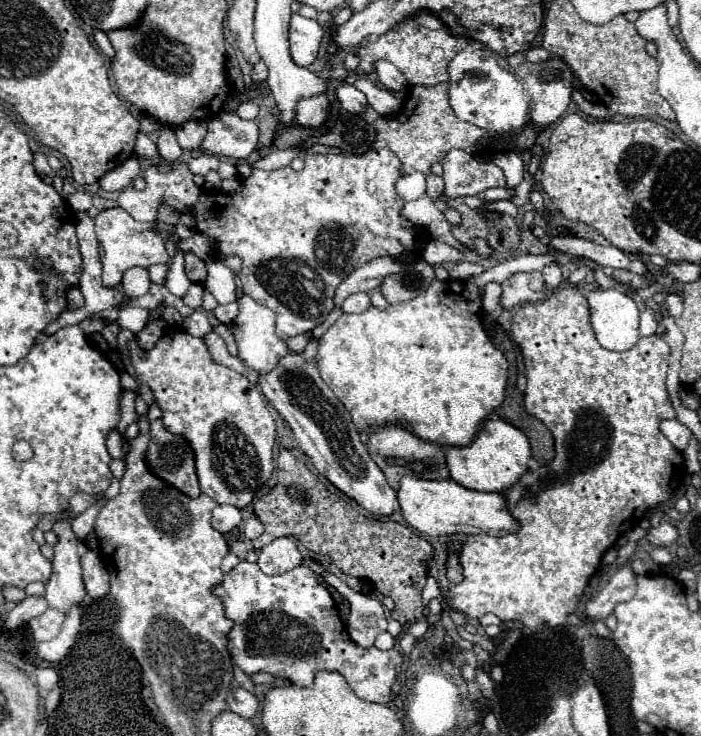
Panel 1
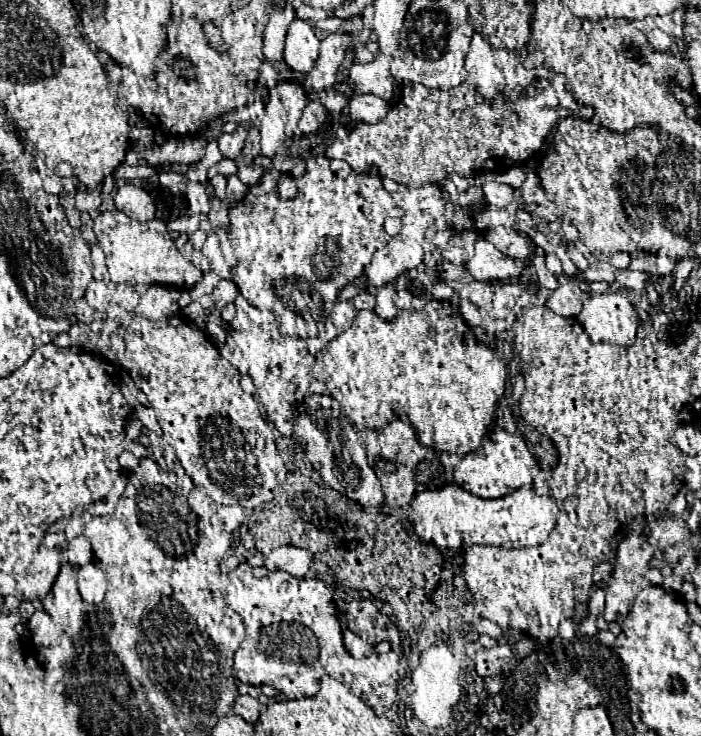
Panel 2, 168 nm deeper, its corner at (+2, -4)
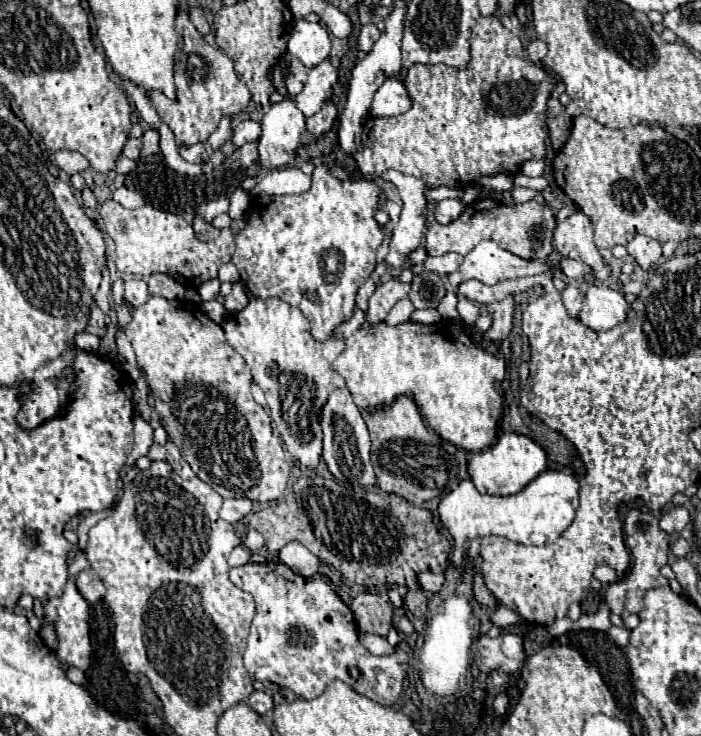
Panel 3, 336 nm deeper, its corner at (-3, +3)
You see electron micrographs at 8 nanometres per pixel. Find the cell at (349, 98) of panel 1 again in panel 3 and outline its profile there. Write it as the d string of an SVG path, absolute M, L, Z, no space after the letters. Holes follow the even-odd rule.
M389 77L375 93L371 113L375 117L391 117L401 115L407 109L411 109L411 97L407 93L407 87L403 81Z

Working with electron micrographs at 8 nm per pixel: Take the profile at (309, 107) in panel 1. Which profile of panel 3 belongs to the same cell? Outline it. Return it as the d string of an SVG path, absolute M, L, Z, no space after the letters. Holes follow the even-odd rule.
M327 101L319 113L315 113L313 117L307 119L307 133L309 133L313 139L323 137L323 135L329 133L329 129L333 127L335 117L337 117L337 107L335 107L331 101Z

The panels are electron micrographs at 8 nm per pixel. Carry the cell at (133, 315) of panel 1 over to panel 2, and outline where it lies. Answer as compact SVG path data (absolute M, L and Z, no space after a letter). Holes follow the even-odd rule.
M148 286L146 294L138 302L138 308L134 308L134 314L146 316L146 320L162 320L179 312L178 303L172 300L168 288L162 286Z

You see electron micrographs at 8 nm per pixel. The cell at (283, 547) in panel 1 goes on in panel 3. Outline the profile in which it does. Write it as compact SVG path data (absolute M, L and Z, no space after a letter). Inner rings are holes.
M287 543L279 551L279 561L301 577L313 577L319 571L319 559L301 543Z

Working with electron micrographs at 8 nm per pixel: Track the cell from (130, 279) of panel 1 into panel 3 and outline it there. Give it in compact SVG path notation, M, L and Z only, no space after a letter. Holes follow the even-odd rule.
M125 279L125 301L133 307L143 305L149 299L147 283L143 279Z

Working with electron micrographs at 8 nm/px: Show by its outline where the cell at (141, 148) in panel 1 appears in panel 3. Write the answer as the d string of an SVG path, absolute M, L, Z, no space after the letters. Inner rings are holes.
M197 143L193 147L181 147L179 153L183 159L187 159L191 163L205 163L213 155L213 149L209 143Z

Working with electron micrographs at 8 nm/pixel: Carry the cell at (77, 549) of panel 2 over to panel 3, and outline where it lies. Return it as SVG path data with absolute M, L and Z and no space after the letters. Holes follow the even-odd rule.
M77 553L77 557L75 557L73 563L69 565L69 577L75 579L83 569L89 569L89 561L87 561L85 553Z

